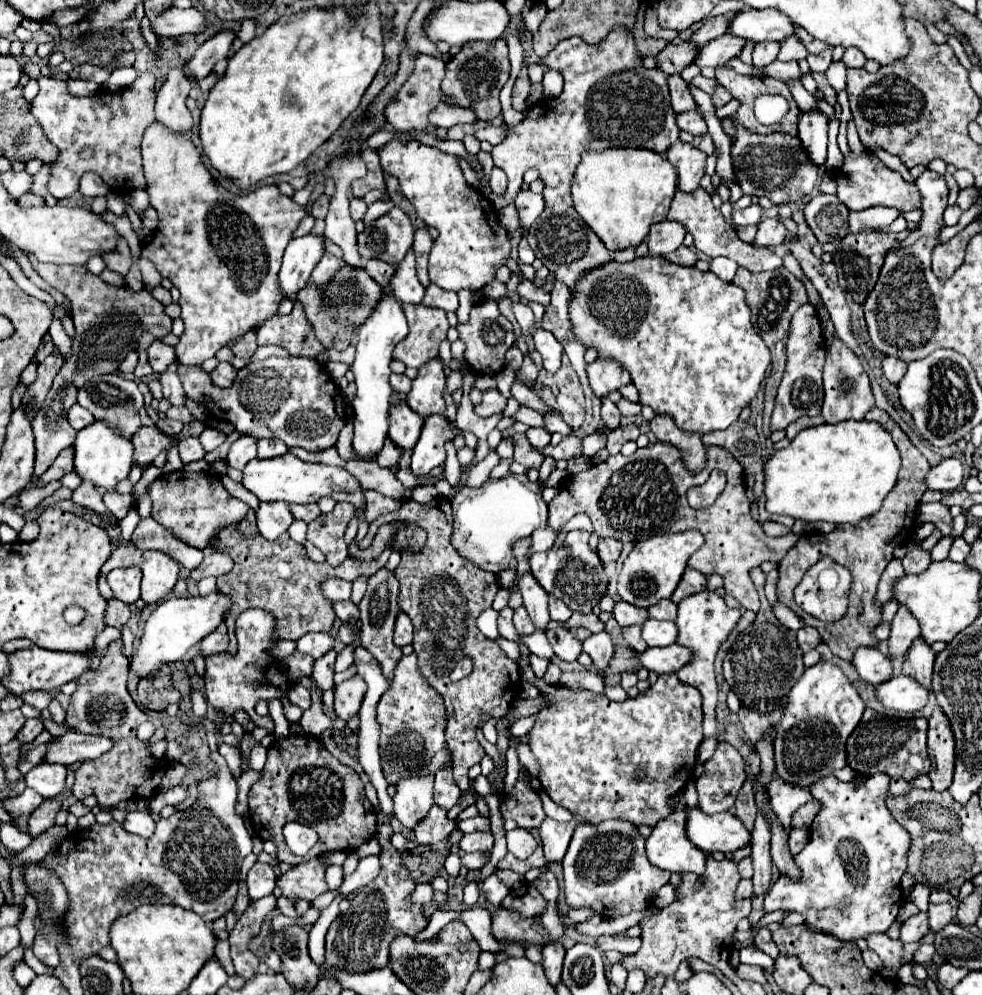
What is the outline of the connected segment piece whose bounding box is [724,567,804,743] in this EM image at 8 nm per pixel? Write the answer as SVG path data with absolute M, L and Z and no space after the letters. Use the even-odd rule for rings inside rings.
M760 567L752 569L750 577L760 593L762 607L756 615L754 625L748 631L738 633L736 641L732 643L730 651L726 653L724 679L728 681L732 691L742 701L740 711L738 711L738 719L742 723L746 737L752 743L756 743L760 739L760 733L764 733L764 729L768 725L780 723L782 707L786 707L786 701L788 701L788 691L804 673L804 665L802 665L802 651L796 643L796 633L792 635L786 627L782 627L778 623L778 619L774 617L774 613L764 597L764 573L762 573L762 569Z

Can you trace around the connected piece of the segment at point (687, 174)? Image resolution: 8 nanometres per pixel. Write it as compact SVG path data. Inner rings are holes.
M676 141L668 149L666 157L680 175L680 189L690 193L700 187L700 179L704 177L704 169L706 169L706 153L704 151L696 149L692 143Z

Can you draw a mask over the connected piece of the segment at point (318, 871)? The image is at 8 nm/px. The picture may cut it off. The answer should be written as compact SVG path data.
M318 855L296 867L290 867L284 875L280 875L278 887L292 903L296 903L296 899L314 901L318 895L328 891L324 859Z

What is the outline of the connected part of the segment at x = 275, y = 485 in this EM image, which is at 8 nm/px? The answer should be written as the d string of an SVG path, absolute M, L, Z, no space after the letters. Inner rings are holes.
M284 453L274 459L252 459L242 471L242 487L254 493L260 501L286 501L286 503L316 503L320 497L332 497L334 501L352 503L358 514L358 532L355 537L359 543L367 534L369 523L364 518L366 501L358 479L354 479L342 467L330 467L320 463L304 463L292 453Z

